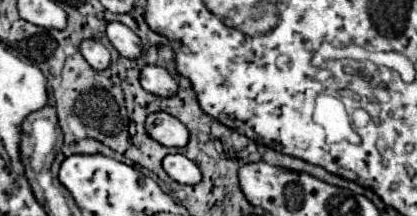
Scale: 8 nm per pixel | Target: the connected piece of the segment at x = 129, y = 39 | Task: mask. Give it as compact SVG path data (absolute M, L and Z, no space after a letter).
M109 22L107 24L107 38L113 44L113 48L125 58L133 60L133 58L137 58L141 54L139 36L121 22Z

